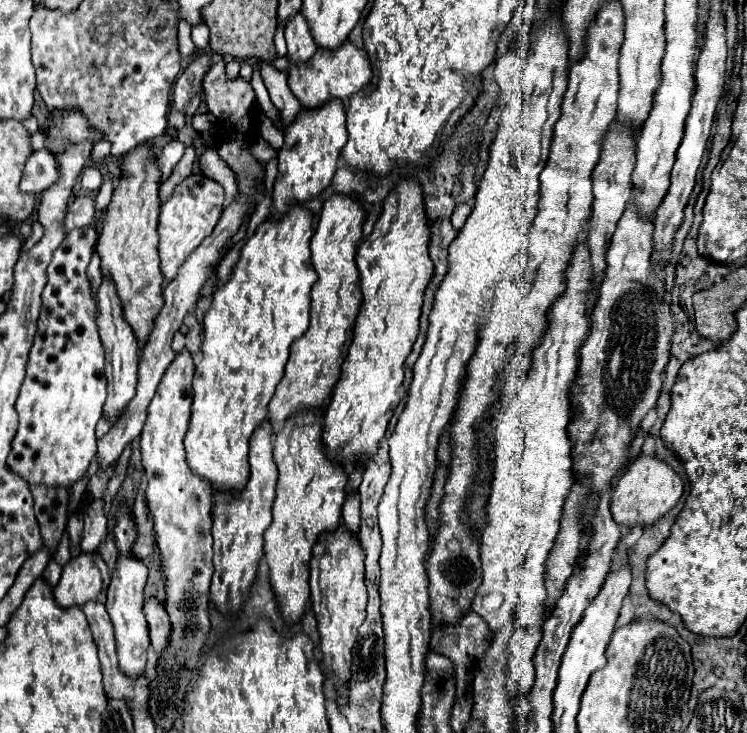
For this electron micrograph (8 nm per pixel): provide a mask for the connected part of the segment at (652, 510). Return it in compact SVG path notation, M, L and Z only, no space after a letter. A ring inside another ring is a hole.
M638 456L632 464L628 464L620 480L616 480L612 502L610 502L612 518L618 526L624 526L624 528L634 528L634 526L650 528L676 506L676 502L682 496L682 490L684 488L682 488L680 476L666 462L658 458Z

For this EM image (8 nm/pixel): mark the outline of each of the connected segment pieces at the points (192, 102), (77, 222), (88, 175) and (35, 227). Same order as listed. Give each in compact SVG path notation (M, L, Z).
M202 52L196 54L194 60L186 66L186 70L178 76L174 84L174 106L184 114L184 116L194 116L198 108L198 98L202 94L202 80L206 72L210 70L212 54Z
M84 196L84 198L76 198L68 206L68 218L64 226L68 230L82 228L82 226L90 226L92 220L94 220L94 200L90 196Z
M86 166L81 176L82 187L89 191L97 191L102 184L102 176L98 169L93 166Z
M34 221L31 224L31 227L32 233L30 234L30 237L23 243L20 253L30 250L30 248L40 241L40 238L42 238L44 235L44 229L38 221Z

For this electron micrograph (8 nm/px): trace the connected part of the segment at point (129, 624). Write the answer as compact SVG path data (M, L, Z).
M120 502L116 512L114 512L116 524L114 524L114 542L118 548L118 560L116 560L116 568L112 574L112 582L108 586L108 594L106 594L106 610L112 618L114 630L116 630L116 650L118 650L118 660L120 660L120 668L124 674L138 678L140 674L144 674L146 668L146 650L150 646L150 638L148 638L148 624L144 620L144 586L148 580L148 568L142 562L142 558L132 556L132 544L138 536L138 528L134 522L134 512L132 506L128 502Z

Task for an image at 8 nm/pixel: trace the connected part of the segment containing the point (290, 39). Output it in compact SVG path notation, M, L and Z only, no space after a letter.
M300 12L286 24L286 42L290 62L304 62L318 50L316 44L312 44L312 36L308 36L308 24L304 24Z

